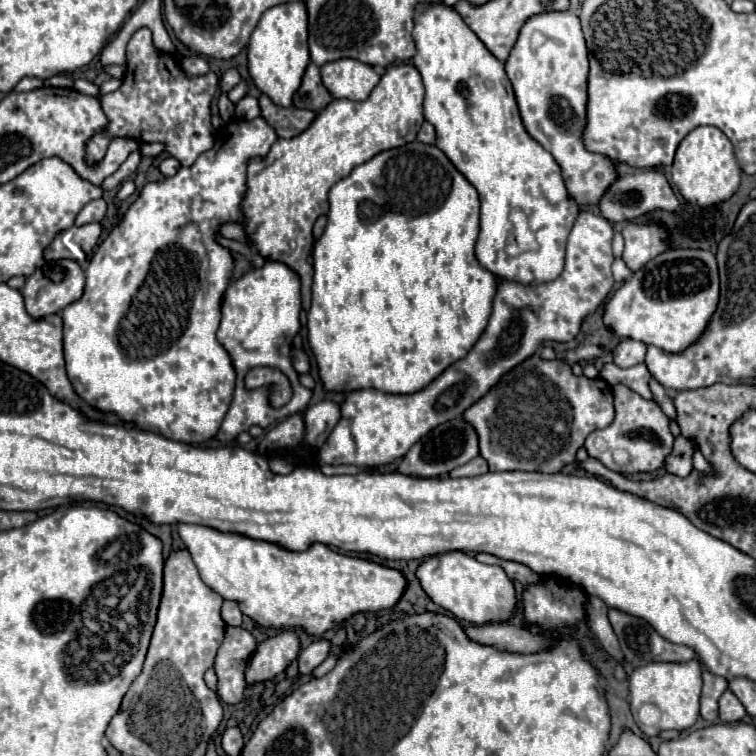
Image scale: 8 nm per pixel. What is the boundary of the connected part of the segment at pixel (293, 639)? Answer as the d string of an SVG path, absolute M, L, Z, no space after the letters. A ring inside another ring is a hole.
M292 630L278 632L276 636L266 638L258 644L246 666L246 684L252 686L256 682L272 680L274 676L282 674L288 664L298 656L298 650L298 636Z

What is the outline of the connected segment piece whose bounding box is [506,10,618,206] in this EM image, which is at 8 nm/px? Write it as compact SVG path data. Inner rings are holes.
M572 10L542 12L530 16L524 22L520 36L506 60L506 74L512 82L526 132L556 158L562 168L562 178L566 180L566 190L570 198L574 198L578 206L596 206L602 200L602 194L606 194L606 190L616 182L618 170L614 160L604 154L590 152L582 140L588 108L588 50L578 16Z

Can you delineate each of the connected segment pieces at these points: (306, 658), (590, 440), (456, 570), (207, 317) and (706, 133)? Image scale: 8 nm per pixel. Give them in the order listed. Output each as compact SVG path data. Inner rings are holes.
M314 640L300 656L298 656L298 664L300 664L300 674L312 674L312 670L316 666L320 666L326 656L330 652L330 642L328 640Z
M622 384L614 386L614 408L614 422L608 428L596 430L586 438L584 448L588 456L600 460L606 468L622 474L656 472L664 468L666 458L672 454L674 448L674 436L670 432L670 420L662 412L662 408L656 402L644 400L638 392Z
M444 552L432 556L418 568L416 576L436 606L452 612L460 620L468 620L472 624L504 622L516 612L516 590L506 572L500 566L480 564L474 556L464 552Z
M254 118L252 122L248 120L238 120L238 122L230 122L216 138L216 144L212 150L208 150L206 154L200 154L198 160L188 166L188 168L180 168L176 176L164 180L164 182L152 182L146 184L138 196L138 200L128 208L128 212L124 214L124 218L120 220L120 224L110 232L110 236L96 248L90 266L86 270L86 288L84 294L78 302L70 304L68 308L64 308L62 312L62 322L64 322L64 358L66 358L66 372L68 378L76 390L76 394L92 408L106 412L106 414L116 414L122 422L126 424L134 424L140 430L148 430L154 434L160 434L164 438L170 440L180 440L180 442L188 442L188 444L200 444L200 442L208 442L210 438L214 438L214 434L218 432L218 426L230 406L230 398L232 398L232 390L234 390L234 380L236 380L236 372L232 366L230 356L226 354L226 350L220 346L220 342L216 340L216 328L220 324L220 302L222 302L222 294L228 286L228 278L232 274L234 262L232 256L226 248L222 248L216 240L214 240L214 232L218 230L220 222L240 222L242 214L240 214L240 202L242 196L246 192L246 164L252 156L266 156L270 146L276 142L276 134L274 130L266 124L264 118Z
M714 126L694 128L678 146L672 164L672 180L678 192L694 206L714 206L728 200L740 186L740 164L734 156L732 142Z

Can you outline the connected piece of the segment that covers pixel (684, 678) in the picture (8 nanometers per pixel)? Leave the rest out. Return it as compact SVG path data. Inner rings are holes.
M696 660L686 662L686 664L670 664L670 662L644 664L628 676L632 716L646 736L658 736L658 732L674 730L674 728L676 730L686 730L698 718L700 688L702 688L702 676L700 676L700 666L698 666ZM646 704L654 704L660 710L660 718L658 718L656 724L642 722L640 712L642 712L642 706L646 706Z

